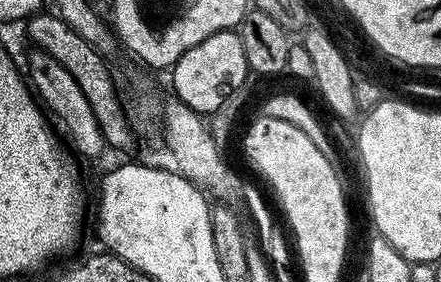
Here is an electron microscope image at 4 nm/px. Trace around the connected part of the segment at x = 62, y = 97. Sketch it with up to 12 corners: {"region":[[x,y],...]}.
{"region":[[56,57],[24,63],[41,106],[90,159],[107,150],[100,121]]}

